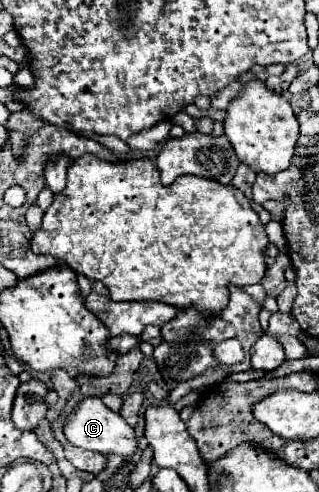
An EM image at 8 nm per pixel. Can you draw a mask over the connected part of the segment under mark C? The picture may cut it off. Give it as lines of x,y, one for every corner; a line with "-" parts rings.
99,397
81,399
79,405
65,417
63,433
75,447
97,451
97,453
103,453
103,455
115,453
115,455
121,455
121,457
131,457
137,451
133,427
127,425
125,419
119,413
105,407
105,403

